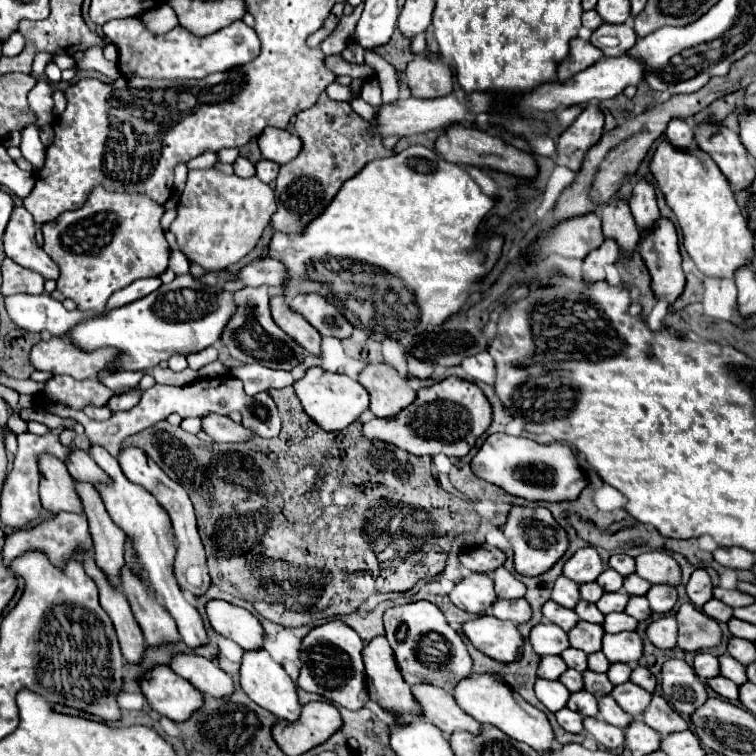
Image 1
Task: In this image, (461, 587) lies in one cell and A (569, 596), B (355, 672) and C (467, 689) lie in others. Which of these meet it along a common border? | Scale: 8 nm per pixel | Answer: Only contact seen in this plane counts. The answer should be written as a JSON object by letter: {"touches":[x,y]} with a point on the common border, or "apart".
{"A":"apart","B":"apart","C":"apart"}

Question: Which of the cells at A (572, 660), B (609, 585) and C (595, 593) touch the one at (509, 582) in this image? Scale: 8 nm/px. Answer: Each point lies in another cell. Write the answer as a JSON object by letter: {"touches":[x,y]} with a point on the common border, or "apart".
{"A":"apart","B":"apart","C":"apart"}

